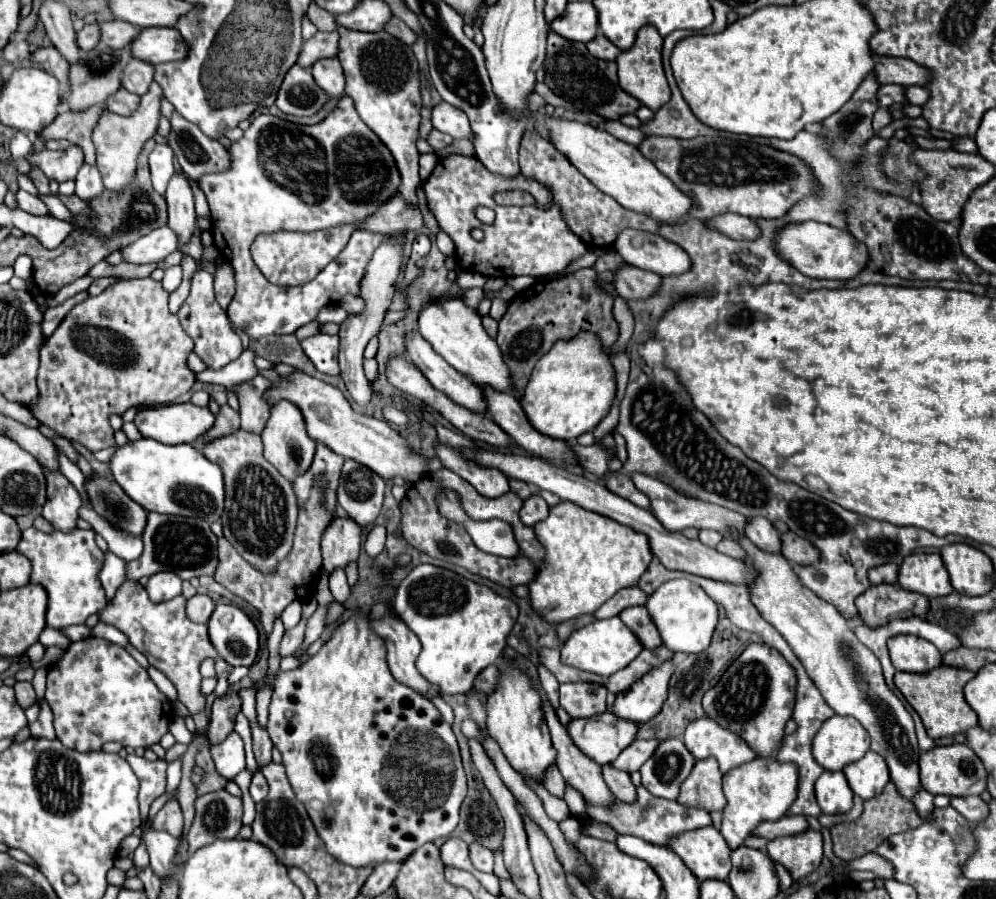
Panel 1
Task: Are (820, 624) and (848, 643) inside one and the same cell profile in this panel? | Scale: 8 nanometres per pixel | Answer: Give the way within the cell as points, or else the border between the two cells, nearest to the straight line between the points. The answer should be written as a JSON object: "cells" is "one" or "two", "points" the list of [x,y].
{"cells":"one","points":[[833,638]]}

